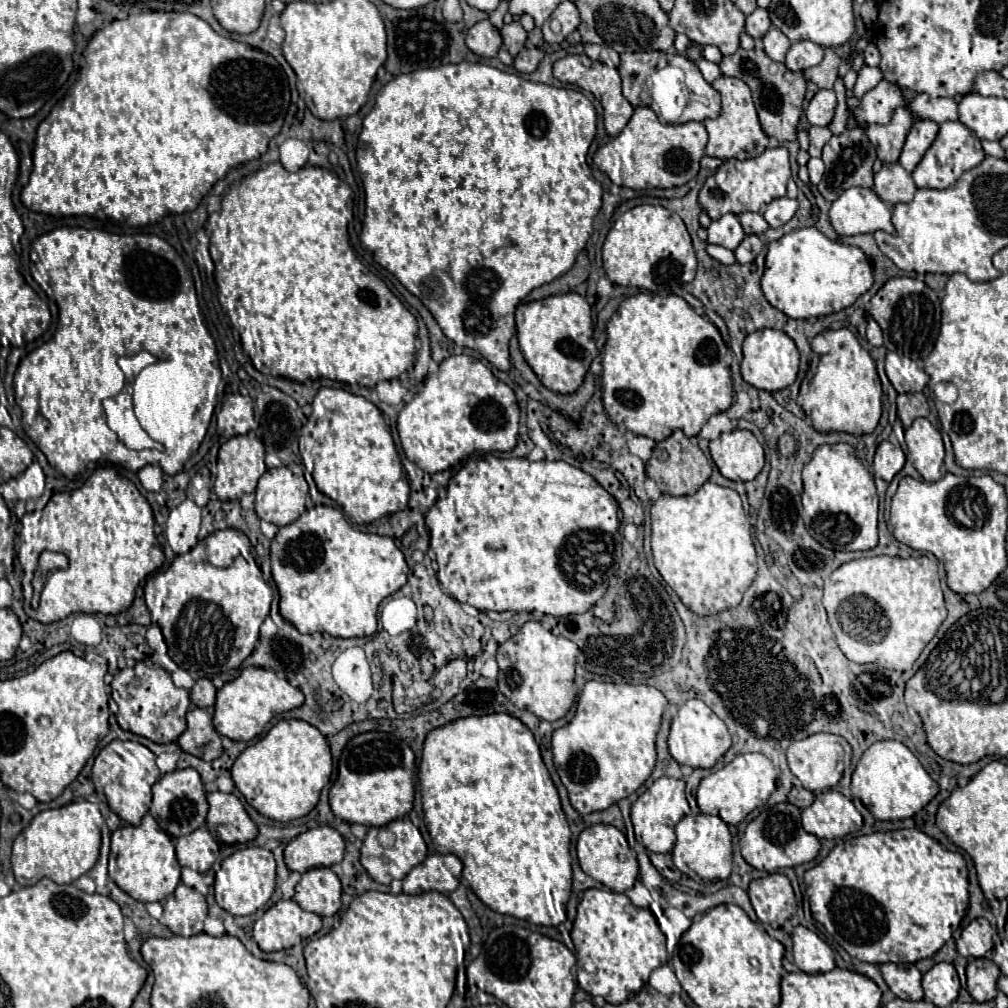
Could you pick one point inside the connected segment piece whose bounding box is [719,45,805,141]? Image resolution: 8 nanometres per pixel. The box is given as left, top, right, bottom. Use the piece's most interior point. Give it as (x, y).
(778, 95)

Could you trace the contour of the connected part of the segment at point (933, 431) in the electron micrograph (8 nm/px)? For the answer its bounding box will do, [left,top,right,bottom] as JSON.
[905,419,943,481]

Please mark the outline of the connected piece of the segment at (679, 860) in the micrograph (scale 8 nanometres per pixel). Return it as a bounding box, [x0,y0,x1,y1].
[671,815,733,881]

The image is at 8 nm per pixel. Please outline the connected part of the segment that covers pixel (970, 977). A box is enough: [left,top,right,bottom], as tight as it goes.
[967,957,999,1003]

